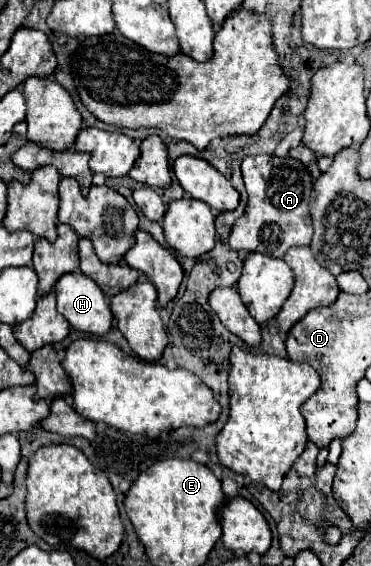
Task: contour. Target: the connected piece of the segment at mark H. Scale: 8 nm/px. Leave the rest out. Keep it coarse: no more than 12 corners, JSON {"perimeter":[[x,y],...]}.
{"perimeter":[[82,272],[54,286],[58,312],[72,328],[104,336],[114,314]]}

